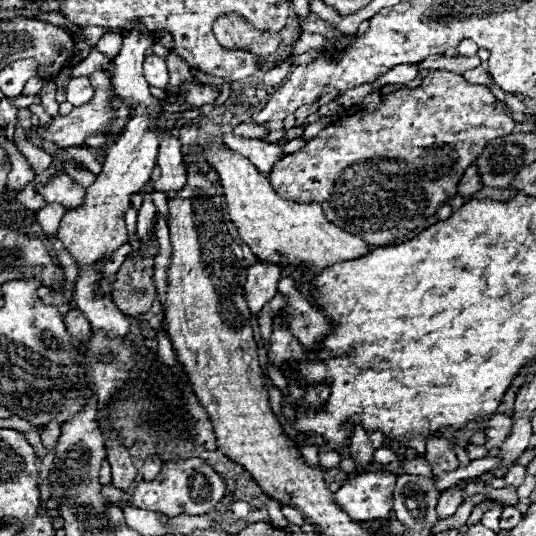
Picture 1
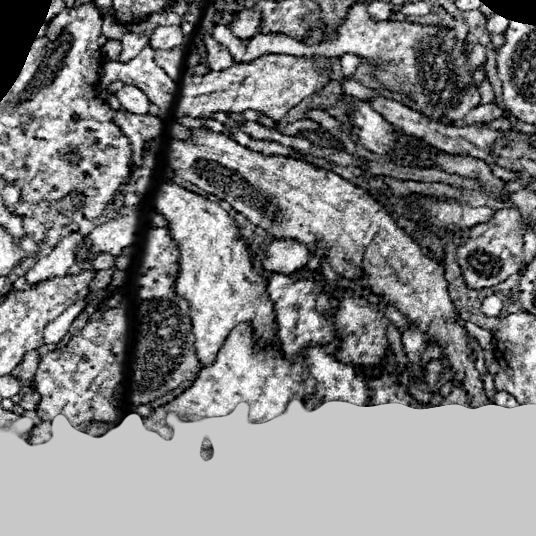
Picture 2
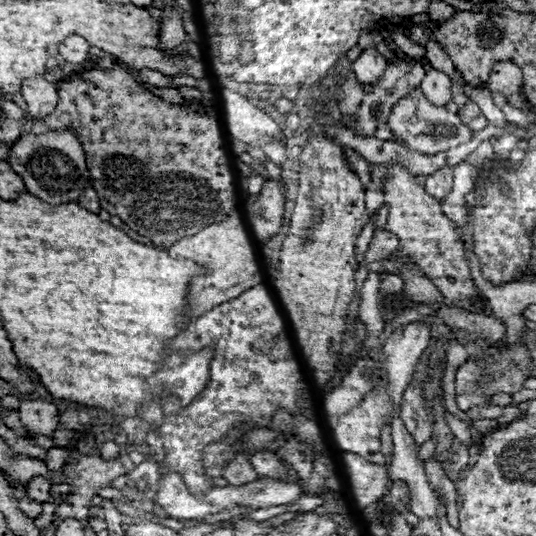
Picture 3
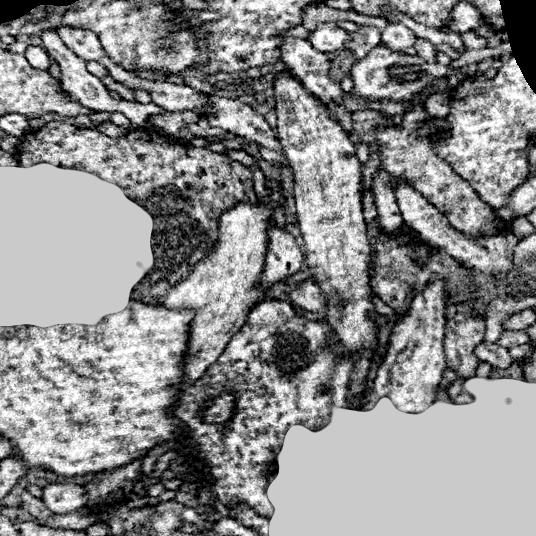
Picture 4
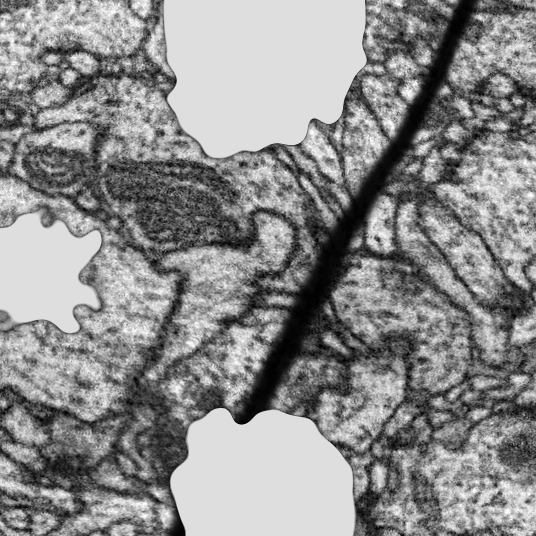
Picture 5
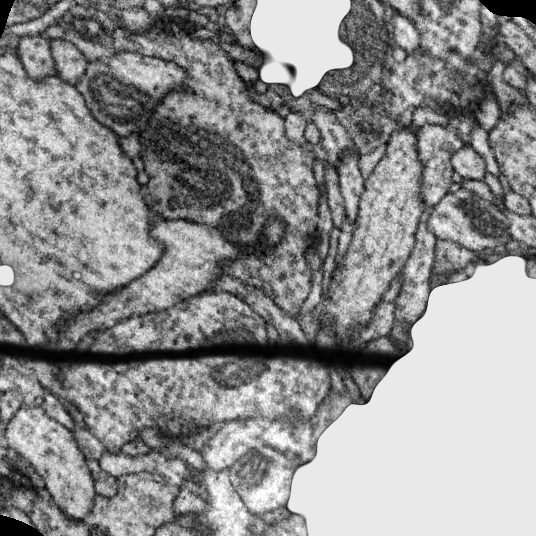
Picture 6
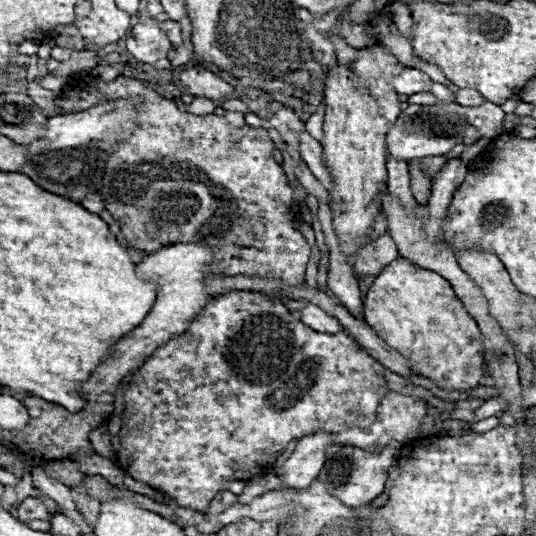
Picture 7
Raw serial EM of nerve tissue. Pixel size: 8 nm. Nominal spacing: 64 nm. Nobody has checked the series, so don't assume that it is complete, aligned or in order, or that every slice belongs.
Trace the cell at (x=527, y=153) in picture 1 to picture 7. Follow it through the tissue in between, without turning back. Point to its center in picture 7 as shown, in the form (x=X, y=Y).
(x=70, y=161)

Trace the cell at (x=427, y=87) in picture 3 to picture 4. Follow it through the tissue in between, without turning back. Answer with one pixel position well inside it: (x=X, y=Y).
(x=398, y=37)

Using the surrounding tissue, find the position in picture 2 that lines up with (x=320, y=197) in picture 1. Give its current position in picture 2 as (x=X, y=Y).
(x=163, y=291)

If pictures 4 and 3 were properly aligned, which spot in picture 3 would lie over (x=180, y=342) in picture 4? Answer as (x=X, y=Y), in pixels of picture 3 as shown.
(x=172, y=291)

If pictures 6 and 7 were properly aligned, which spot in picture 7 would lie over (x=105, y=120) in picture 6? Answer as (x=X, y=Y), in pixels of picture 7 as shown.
(x=57, y=189)

